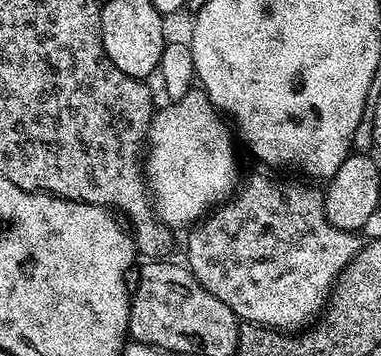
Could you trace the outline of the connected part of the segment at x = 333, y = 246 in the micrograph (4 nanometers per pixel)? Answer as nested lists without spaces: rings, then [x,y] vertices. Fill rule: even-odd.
[[[255,174],[246,182],[247,179],[222,206],[215,207],[202,222],[190,227],[185,265],[205,292],[213,292],[217,300],[229,304],[243,322],[267,326],[270,330],[302,332],[318,319],[331,301],[331,292],[341,272],[353,256],[357,256],[360,235],[337,228],[327,219],[324,191],[315,187],[318,185],[282,182],[263,174]]]

